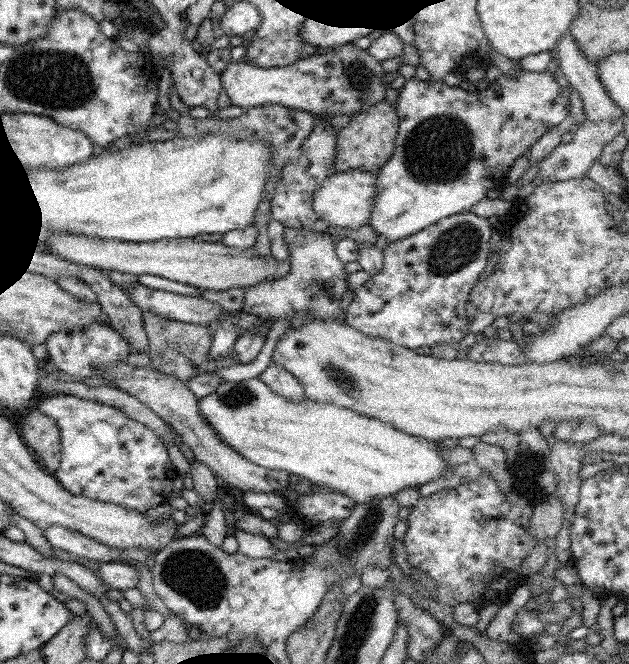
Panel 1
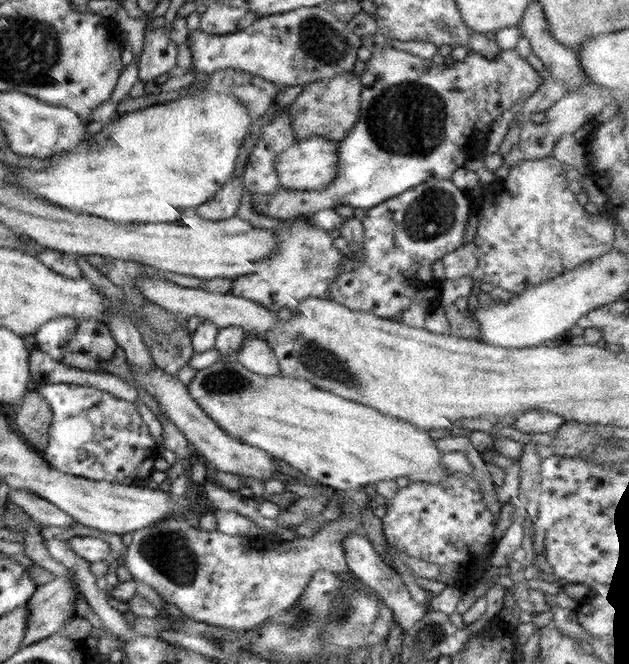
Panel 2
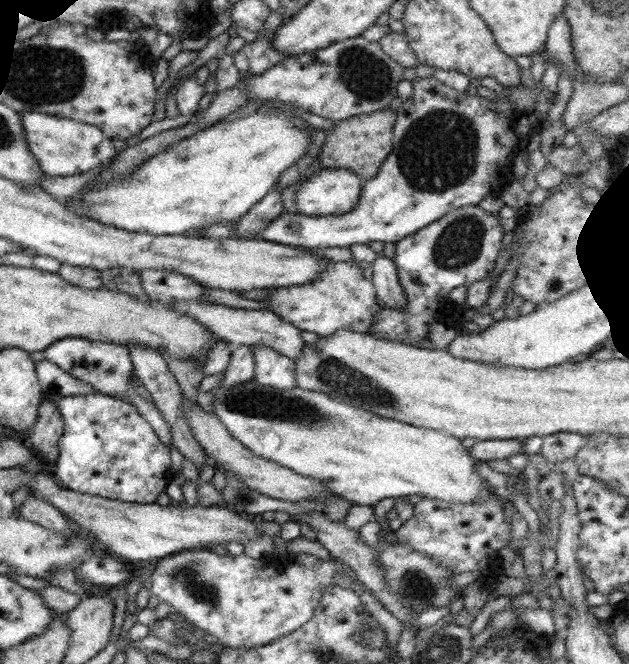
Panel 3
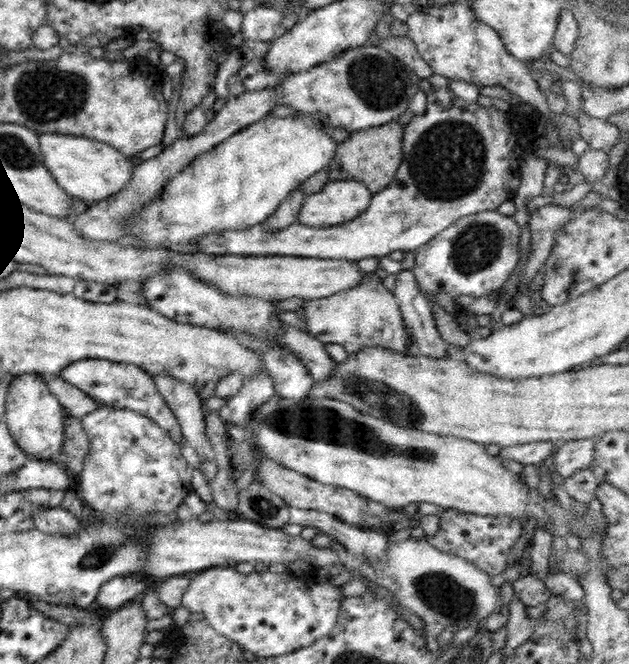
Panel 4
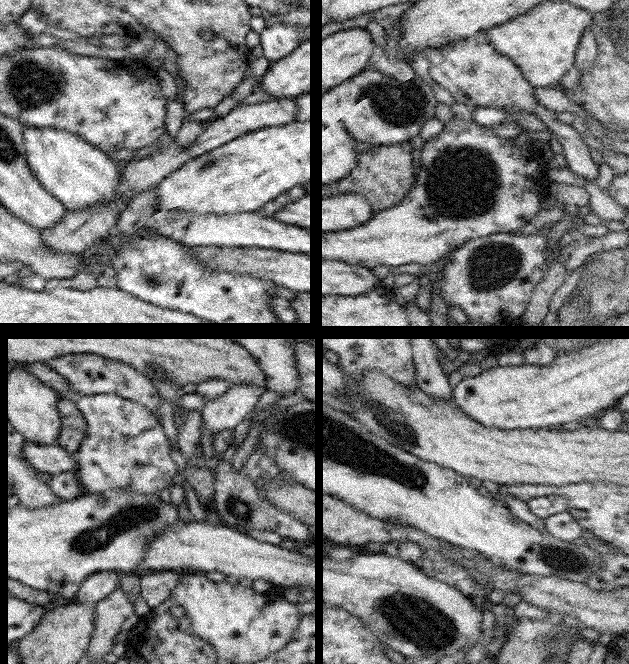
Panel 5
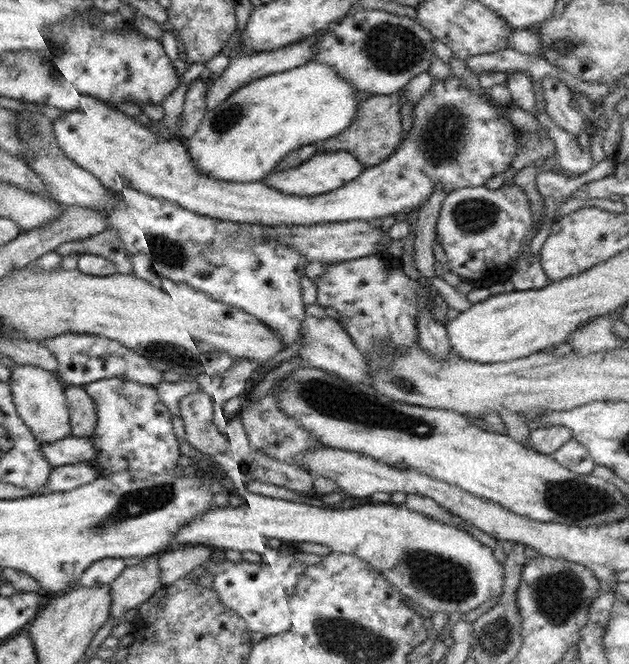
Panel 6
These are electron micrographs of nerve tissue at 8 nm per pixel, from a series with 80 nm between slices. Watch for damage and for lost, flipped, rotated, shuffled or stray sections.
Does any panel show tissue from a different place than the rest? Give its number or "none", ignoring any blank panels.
none

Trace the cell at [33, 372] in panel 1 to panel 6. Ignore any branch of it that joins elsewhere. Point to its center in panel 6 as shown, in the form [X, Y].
[38, 398]

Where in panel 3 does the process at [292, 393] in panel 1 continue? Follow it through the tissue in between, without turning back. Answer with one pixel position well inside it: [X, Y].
[271, 369]

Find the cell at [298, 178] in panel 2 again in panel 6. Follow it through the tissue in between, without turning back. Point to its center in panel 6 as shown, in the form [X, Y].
[326, 172]

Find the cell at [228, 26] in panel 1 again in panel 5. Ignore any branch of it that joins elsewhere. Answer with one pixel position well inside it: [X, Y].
[279, 41]

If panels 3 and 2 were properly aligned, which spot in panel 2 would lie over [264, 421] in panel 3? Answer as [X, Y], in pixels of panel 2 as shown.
[242, 402]

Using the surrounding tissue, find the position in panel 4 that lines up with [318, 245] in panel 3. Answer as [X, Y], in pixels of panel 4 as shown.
[333, 257]

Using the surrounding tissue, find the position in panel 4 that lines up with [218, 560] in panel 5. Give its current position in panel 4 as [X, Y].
[244, 554]

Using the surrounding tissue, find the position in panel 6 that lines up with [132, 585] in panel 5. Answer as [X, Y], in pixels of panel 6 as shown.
[142, 568]

